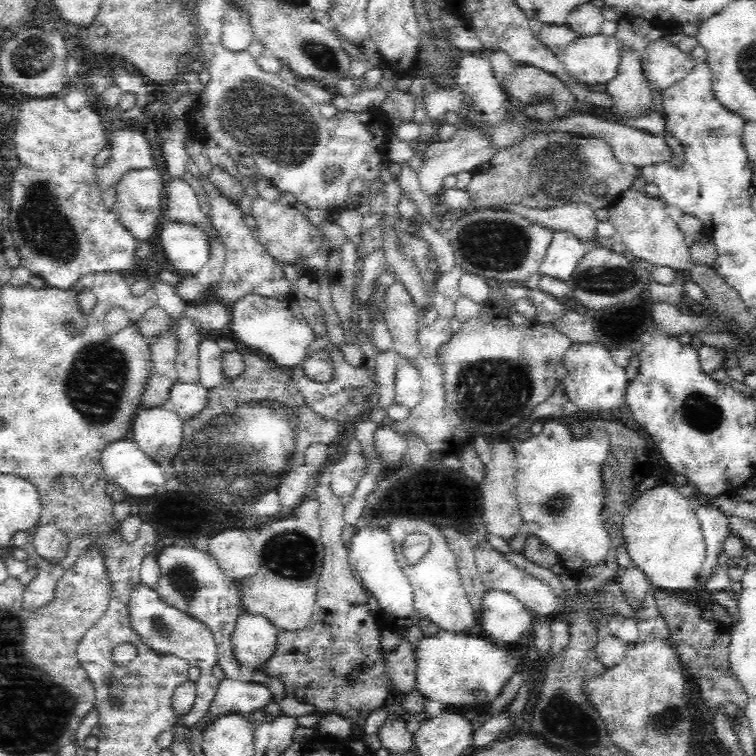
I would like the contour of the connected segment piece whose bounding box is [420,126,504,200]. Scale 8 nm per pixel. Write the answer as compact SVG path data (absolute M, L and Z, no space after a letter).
M472 126L470 130L458 130L450 142L436 142L436 144L430 144L430 146L420 144L422 146L420 156L428 154L428 162L420 170L422 190L428 196L432 196L434 200L438 200L440 192L444 190L442 182L448 176L458 176L460 172L474 172L478 166L490 162L500 150L504 150L494 142L494 130L496 130L494 126Z

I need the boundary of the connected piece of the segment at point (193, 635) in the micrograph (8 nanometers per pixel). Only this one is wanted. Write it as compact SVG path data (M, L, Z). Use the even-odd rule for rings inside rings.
M148 586L136 590L132 596L132 624L134 624L136 634L142 638L142 644L148 646L152 652L166 656L166 658L176 656L184 662L190 662L192 666L196 666L200 670L200 680L196 682L196 702L190 708L190 712L186 712L184 716L178 718L180 728L190 730L190 728L198 726L210 714L210 706L212 706L212 702L218 694L218 688L222 684L212 674L214 666L220 664L216 634L212 632L212 628L204 620L194 618L192 614L182 612L182 610L166 604L160 598L160 594L156 594L156 590L150 590Z

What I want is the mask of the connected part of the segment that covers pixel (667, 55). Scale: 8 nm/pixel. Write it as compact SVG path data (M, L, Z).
M662 38L650 42L646 52L642 54L642 66L650 82L650 88L654 92L664 92L666 88L690 76L692 70L698 66L698 62L692 58L692 54L682 52L672 42Z

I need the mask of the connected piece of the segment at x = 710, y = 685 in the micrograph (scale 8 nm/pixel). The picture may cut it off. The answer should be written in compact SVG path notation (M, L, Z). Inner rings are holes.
M658 590L656 600L658 600L660 616L670 626L670 642L678 650L678 656L682 656L684 672L688 674L688 678L696 678L696 682L700 686L700 694L702 694L706 706L712 708L712 712L714 712L714 708L722 704L728 710L728 716L734 722L734 718L742 716L748 696L742 690L742 686L738 684L736 674L730 668L730 660L728 660L730 634L728 634L728 628L716 624L714 620L706 622L704 618L700 618L702 610L698 606L682 604L678 598L670 596L668 592Z

